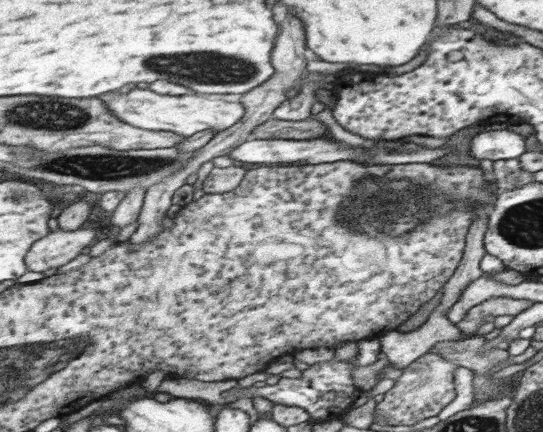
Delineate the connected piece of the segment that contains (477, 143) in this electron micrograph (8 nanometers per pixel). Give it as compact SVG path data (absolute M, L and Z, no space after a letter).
M508 129L481 132L473 137L470 147L475 159L491 159L493 162L518 158L525 151L525 140Z

